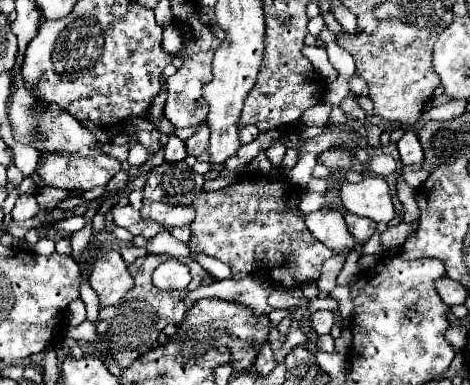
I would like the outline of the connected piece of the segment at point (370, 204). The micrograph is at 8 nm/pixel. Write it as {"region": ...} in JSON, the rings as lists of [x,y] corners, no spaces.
{"region":[[[366,175],[360,183],[344,183],[340,187],[340,199],[348,213],[368,217],[374,223],[388,223],[396,217],[390,187],[382,177]]]}

